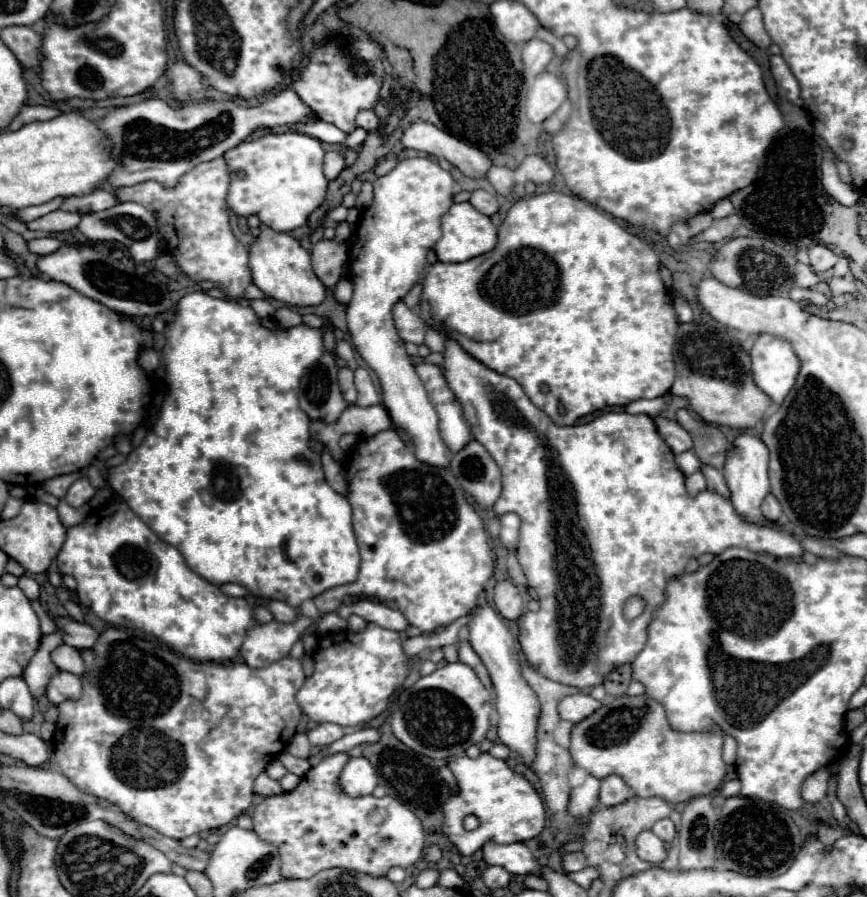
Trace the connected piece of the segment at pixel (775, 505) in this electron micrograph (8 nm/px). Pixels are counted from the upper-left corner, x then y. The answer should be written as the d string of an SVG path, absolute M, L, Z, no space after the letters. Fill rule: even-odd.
M766 495L764 503L762 503L762 513L764 513L764 517L770 519L770 521L778 521L778 519L782 517L782 507L780 507L780 503L776 501L776 497Z

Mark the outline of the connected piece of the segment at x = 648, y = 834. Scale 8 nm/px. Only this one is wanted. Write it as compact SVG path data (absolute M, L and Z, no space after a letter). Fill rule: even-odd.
M644 831L636 839L636 853L640 859L652 863L652 865L662 865L666 861L666 847L660 837L656 837L652 831Z

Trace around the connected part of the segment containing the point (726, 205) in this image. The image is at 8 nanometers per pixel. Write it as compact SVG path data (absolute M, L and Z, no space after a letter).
M720 199L720 201L712 207L712 211L710 211L710 215L712 215L714 219L724 219L724 217L728 217L728 215L732 215L732 213L734 213L734 207L732 207L730 199Z

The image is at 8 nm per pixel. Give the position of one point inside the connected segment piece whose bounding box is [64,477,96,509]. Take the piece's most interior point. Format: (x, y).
(81, 492)

